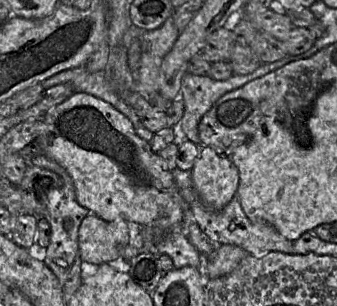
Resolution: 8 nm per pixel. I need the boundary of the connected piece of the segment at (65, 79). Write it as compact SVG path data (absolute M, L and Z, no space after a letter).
M83 65L61 71L38 83L41 83L45 89L57 84L70 84L73 92L92 95L109 103L117 111L121 112L130 121L134 131L144 137L148 143L154 136L154 133L142 124L138 115L110 89L104 70L92 73L87 71Z

